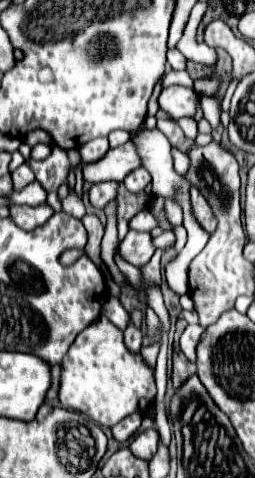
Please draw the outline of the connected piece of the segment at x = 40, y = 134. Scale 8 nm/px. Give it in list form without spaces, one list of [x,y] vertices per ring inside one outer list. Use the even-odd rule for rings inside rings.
[[[32,130],[32,132],[28,132],[28,134],[24,136],[24,142],[28,142],[30,146],[36,146],[36,144],[40,144],[40,142],[42,142],[42,144],[50,144],[50,146],[54,144],[54,142],[52,142],[52,136],[46,134],[44,130]]]

